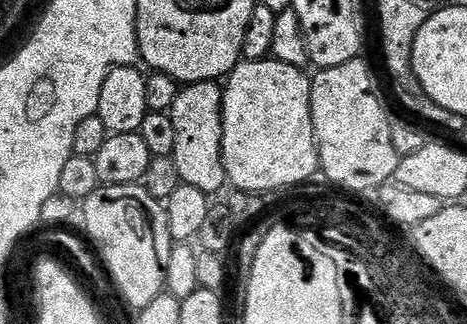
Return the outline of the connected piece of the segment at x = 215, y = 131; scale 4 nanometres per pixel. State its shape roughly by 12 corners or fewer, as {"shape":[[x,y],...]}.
{"shape":[[182,86],[168,111],[182,183],[216,196],[223,165],[223,87]]}

